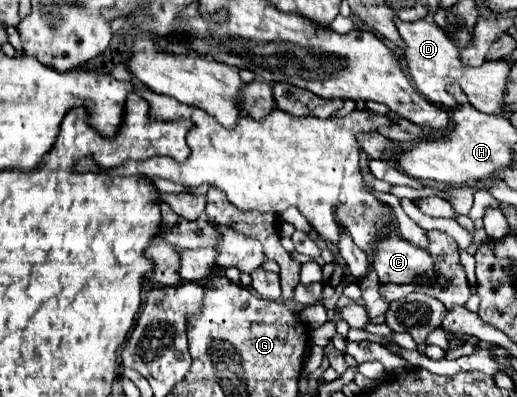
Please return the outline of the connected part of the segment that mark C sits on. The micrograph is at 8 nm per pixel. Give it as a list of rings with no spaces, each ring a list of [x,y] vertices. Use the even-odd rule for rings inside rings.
[[[388,234],[378,242],[376,254],[372,256],[372,268],[378,272],[382,284],[426,284],[428,288],[432,288],[432,282],[436,280],[434,260],[428,250],[406,242],[398,234]]]

